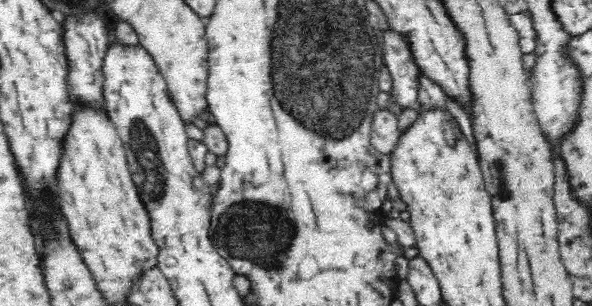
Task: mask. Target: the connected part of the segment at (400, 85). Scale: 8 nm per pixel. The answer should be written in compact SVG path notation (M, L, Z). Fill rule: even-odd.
M392 30L384 32L384 65L392 75L390 92L394 102L403 110L417 110L417 75L418 65L413 61L411 52L407 49L407 42Z

